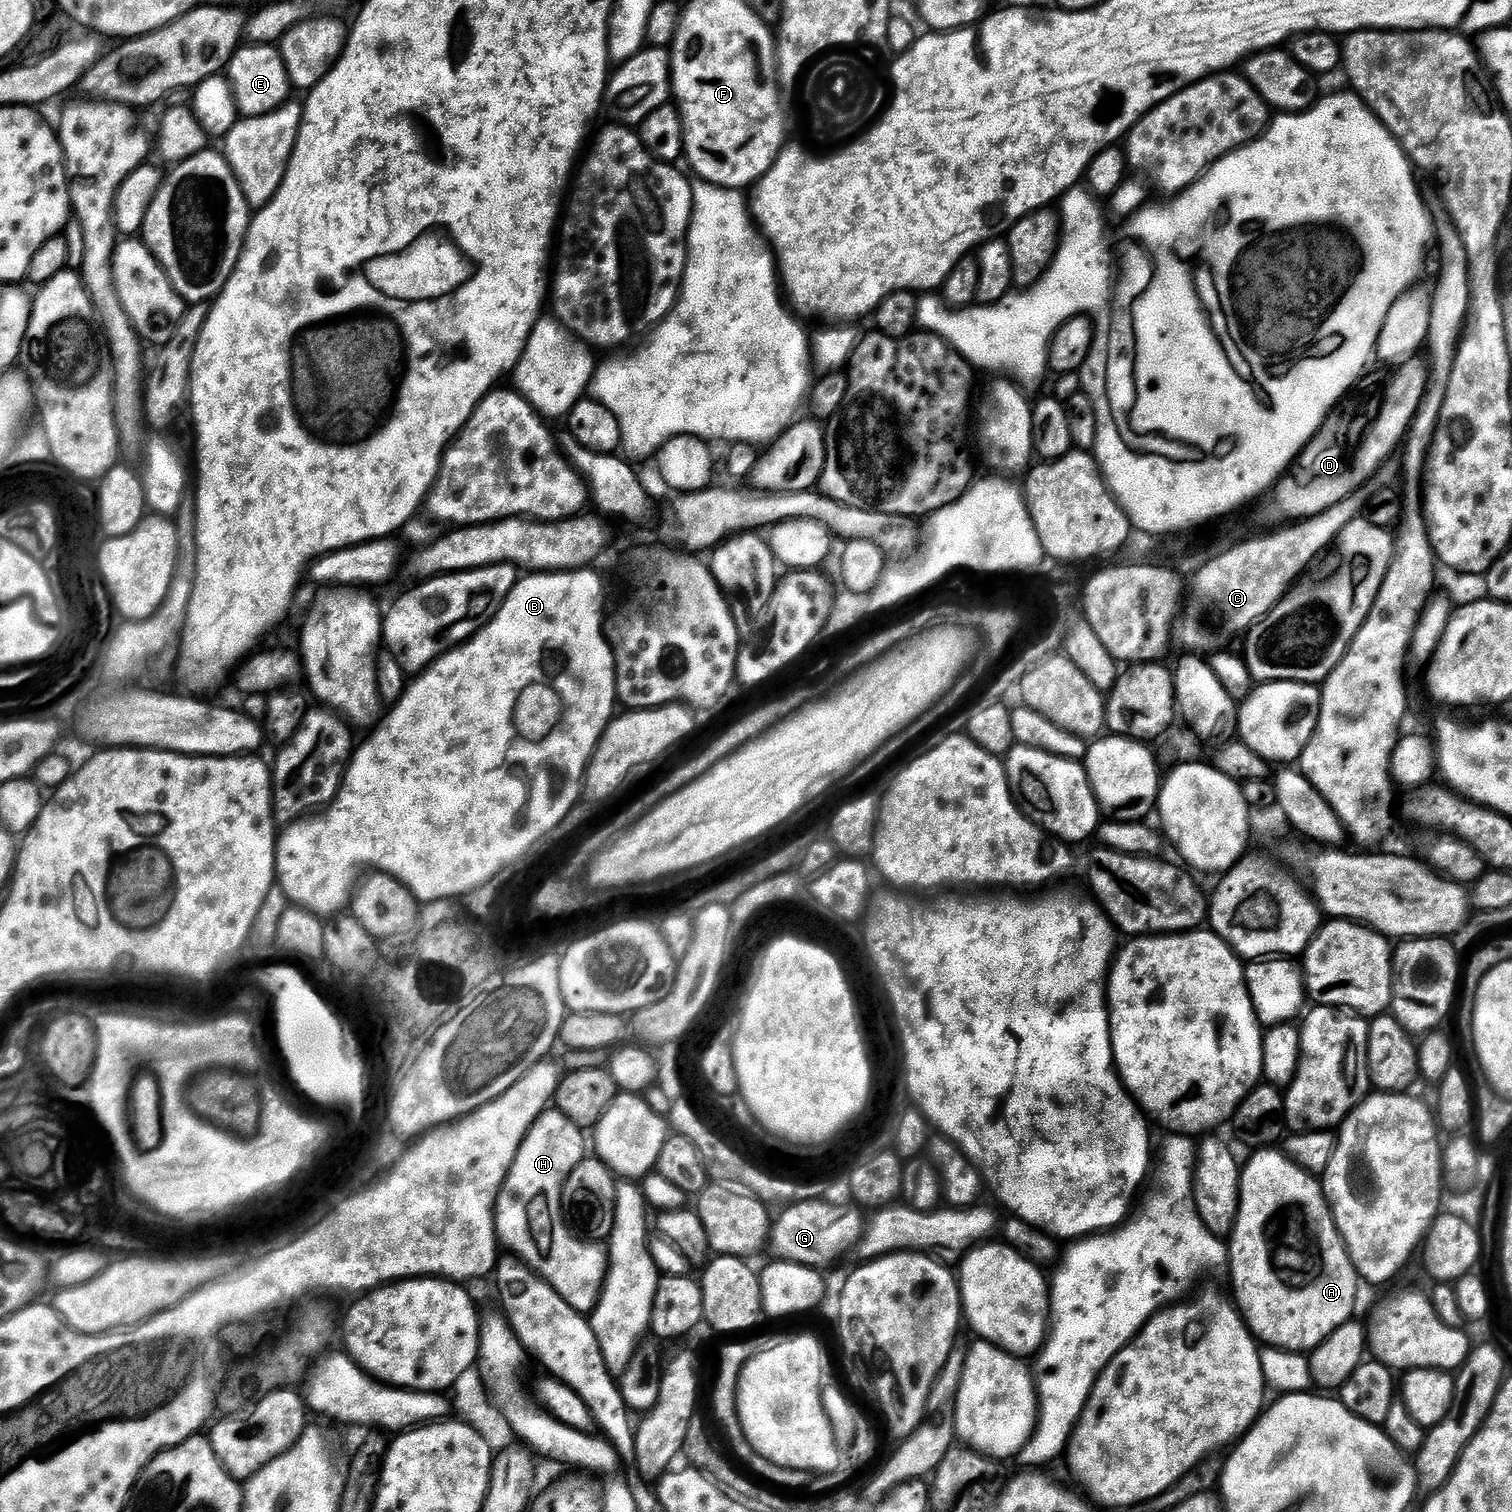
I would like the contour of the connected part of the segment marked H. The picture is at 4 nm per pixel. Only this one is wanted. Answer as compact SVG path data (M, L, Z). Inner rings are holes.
M555 1110L542 1113L532 1123L532 1129L526 1134L507 1176L504 1177L504 1187L496 1200L496 1235L499 1243L508 1247L505 1249L509 1253L521 1257L575 1312L590 1314L596 1309L600 1291L604 1288L604 1279L608 1277L608 1253L599 1243L589 1242L579 1235L572 1236L573 1229L566 1223L560 1211L560 1190L574 1166L586 1159L584 1136L585 1133L578 1126L574 1126L570 1118Z

